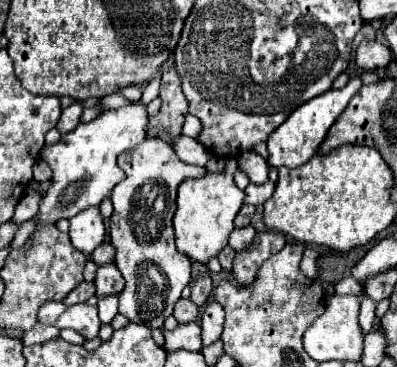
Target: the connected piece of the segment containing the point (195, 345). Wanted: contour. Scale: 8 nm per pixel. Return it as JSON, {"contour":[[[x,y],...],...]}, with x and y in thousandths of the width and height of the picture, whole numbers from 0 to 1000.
{"contour":[[[476,880],[476,886],[451,886],[446,896],[423,902],[406,894],[416,913],[416,956],[506,956],[506,891],[501,880]]]}

